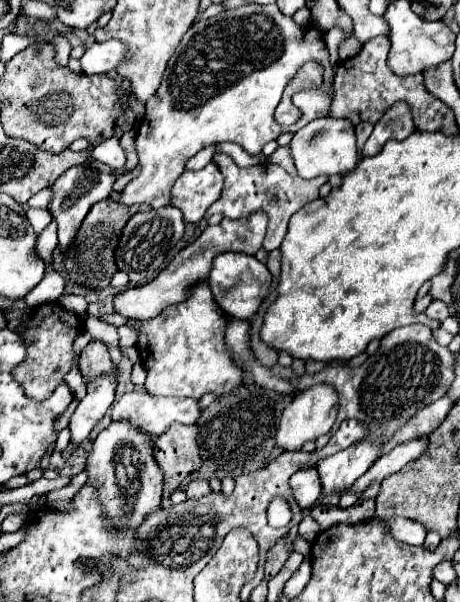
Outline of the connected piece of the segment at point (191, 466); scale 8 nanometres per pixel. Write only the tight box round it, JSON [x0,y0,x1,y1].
[153,423,201,499]

